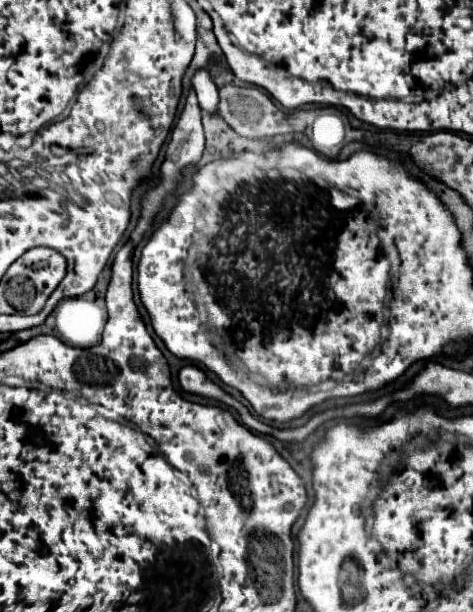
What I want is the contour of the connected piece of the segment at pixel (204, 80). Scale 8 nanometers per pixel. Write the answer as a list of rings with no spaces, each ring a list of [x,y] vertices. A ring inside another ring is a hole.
[[[199,68],[195,74],[193,74],[193,88],[197,92],[197,98],[199,98],[199,106],[207,112],[217,112],[217,86],[213,82],[213,78],[209,76],[209,72],[205,68]]]

